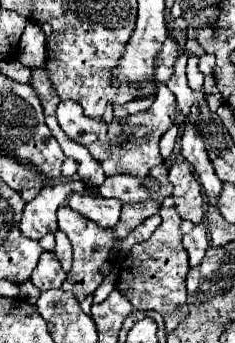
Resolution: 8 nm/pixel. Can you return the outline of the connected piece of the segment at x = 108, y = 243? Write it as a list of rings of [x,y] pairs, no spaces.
[[[142,201],[142,203],[126,203],[122,205],[122,217],[118,221],[118,225],[110,227],[110,229],[102,229],[98,227],[94,221],[80,217],[80,213],[76,213],[74,209],[70,209],[68,205],[62,205],[58,209],[58,229],[64,231],[72,243],[72,253],[74,253],[74,261],[72,261],[72,269],[68,271],[68,277],[62,285],[64,291],[72,291],[76,295],[78,301],[86,299],[88,295],[92,295],[98,285],[102,283],[102,279],[110,273],[112,263],[118,255],[120,249],[120,241],[144,219],[148,219],[150,215],[156,215],[160,209],[160,203],[156,201]]]

